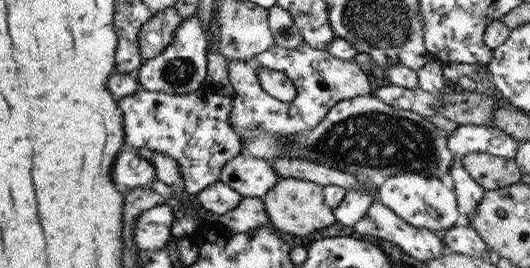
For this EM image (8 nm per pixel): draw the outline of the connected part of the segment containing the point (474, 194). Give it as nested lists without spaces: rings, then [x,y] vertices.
[[[454,158],[449,175],[452,177],[453,191],[456,197],[456,211],[458,211],[455,225],[458,225],[458,227],[468,226],[470,215],[474,215],[485,189],[482,189],[478,183],[466,174],[461,160]]]

